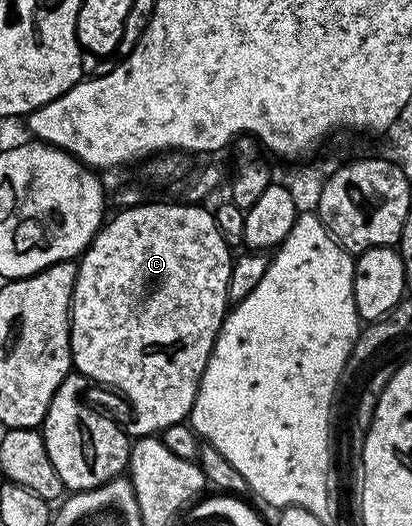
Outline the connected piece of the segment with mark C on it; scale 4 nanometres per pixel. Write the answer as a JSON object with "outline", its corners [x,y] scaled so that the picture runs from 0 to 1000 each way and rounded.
{"outline":[[[345,386],[299,397],[274,407],[248,428],[216,471],[197,483],[187,508],[187,529],[177,548],[177,576],[167,597],[167,665],[177,677],[177,702],[218,726],[238,724],[265,740],[286,740],[313,760],[323,776],[323,802],[308,808],[316,833],[357,831],[388,825],[420,808],[437,808],[468,779],[478,738],[488,734],[488,715],[517,671],[517,654],[536,618],[546,612],[556,570],[556,525],[566,513],[568,490],[556,489],[561,468],[541,462],[532,432],[522,432],[515,403],[478,386],[437,386],[439,390],[359,390]]]}

